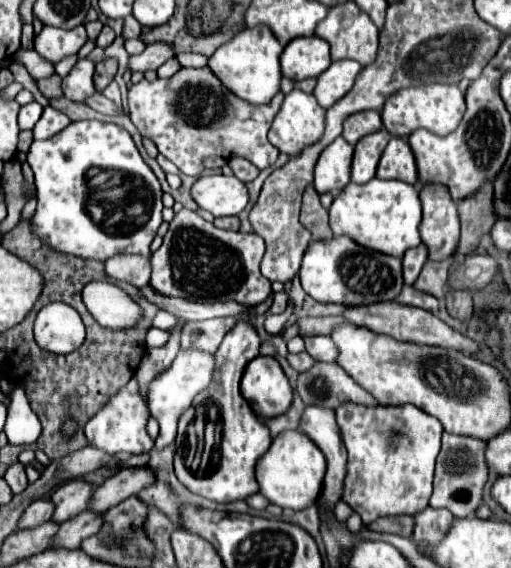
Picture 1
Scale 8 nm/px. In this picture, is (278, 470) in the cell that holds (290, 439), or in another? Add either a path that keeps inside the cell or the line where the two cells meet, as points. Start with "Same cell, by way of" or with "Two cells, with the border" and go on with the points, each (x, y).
Same cell, by way of (277, 462)

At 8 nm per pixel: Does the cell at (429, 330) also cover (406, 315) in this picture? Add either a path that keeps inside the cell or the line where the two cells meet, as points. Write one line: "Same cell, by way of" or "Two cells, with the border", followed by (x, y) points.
Same cell, by way of (418, 325)

